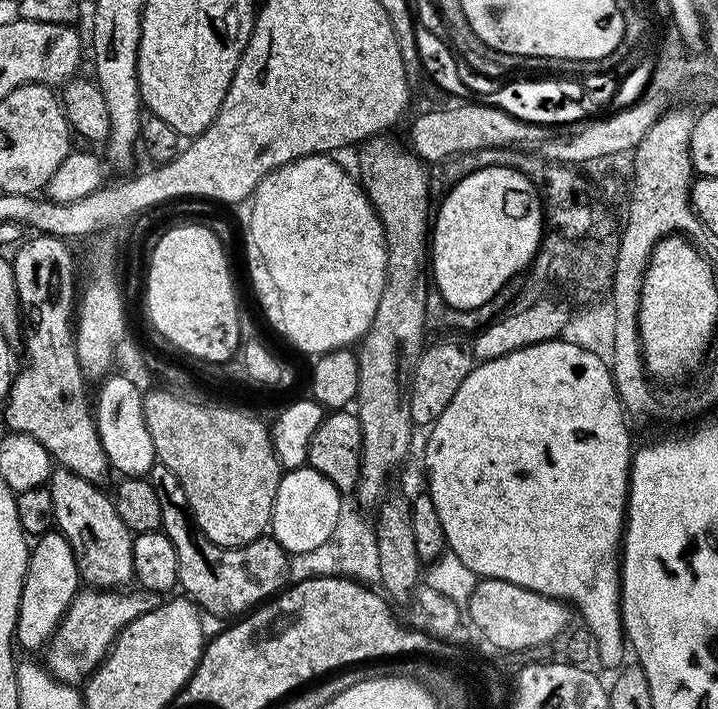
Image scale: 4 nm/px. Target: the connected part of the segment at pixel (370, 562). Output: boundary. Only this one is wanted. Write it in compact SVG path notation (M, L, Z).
M341 503L334 533L322 548L297 552L289 559L288 576L293 583L314 577L346 576L369 586L380 584L381 570L379 569L376 531L369 521L366 522L360 512L362 510L355 503L353 504Z

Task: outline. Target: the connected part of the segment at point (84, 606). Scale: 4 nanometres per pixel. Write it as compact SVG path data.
M86 588L77 593L46 646L44 666L53 679L75 688L83 685L108 655L125 626L164 604L163 593L144 589L135 591L126 594L128 592L124 590Z

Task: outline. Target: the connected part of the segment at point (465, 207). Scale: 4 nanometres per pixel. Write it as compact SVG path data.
M490 166L489 168L471 169L464 177L449 190L444 196L444 201L434 212L434 223L430 228L430 276L434 281L434 288L440 291L439 299L452 308L462 308L465 310L475 310L494 298L499 292L505 291L508 283L519 274L520 271L527 269L535 261L536 253L540 250L540 242L544 234L544 209L539 192L530 181L525 178L518 170L513 168L503 168L502 166Z

